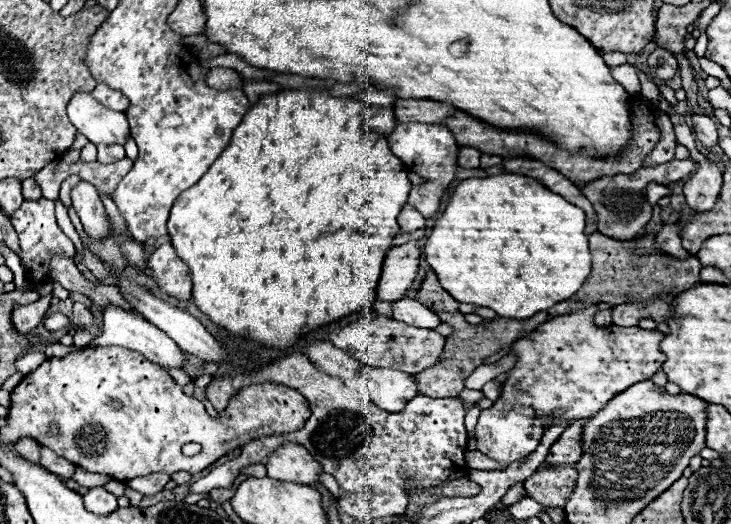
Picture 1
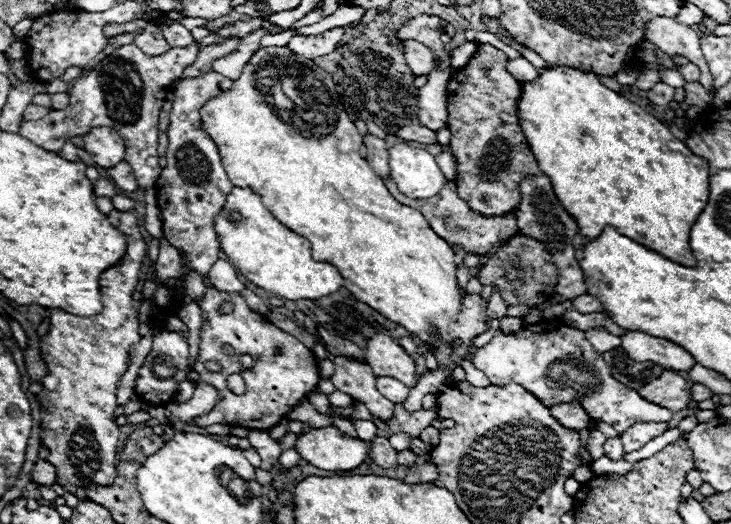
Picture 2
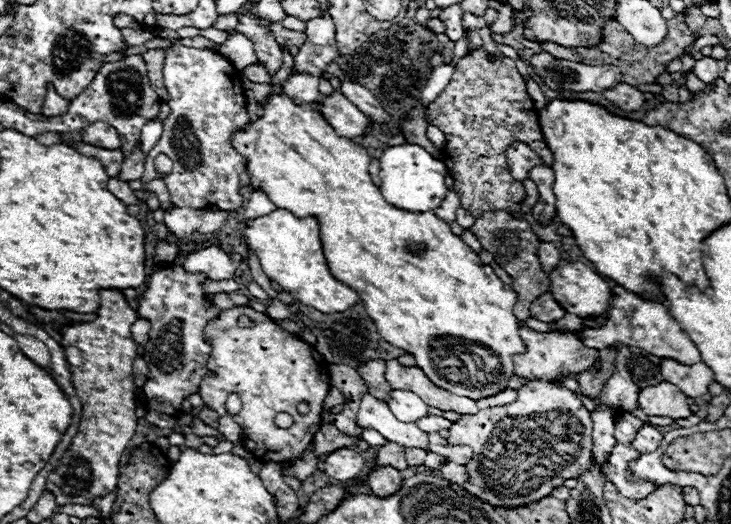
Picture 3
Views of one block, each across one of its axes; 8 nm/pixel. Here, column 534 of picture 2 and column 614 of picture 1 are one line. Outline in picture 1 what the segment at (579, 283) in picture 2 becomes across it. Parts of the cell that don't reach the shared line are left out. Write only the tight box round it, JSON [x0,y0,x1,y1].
[580,160,694,240]

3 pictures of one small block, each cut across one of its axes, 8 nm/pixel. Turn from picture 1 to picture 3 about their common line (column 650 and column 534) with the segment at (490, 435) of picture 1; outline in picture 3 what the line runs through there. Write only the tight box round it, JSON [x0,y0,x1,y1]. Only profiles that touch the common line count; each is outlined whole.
[514,326,598,380]

